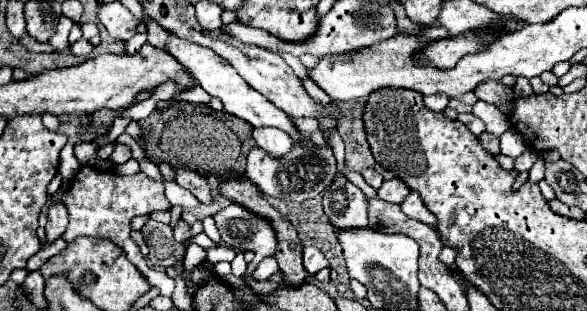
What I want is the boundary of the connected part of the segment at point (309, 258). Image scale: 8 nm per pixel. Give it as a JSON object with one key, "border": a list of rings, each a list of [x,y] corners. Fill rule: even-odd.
{"border":[[[305,247],[305,249],[303,249],[303,267],[305,267],[305,271],[307,271],[309,275],[315,275],[317,271],[329,267],[329,261],[325,259],[325,255],[323,255],[319,249],[315,249],[315,247]]]}

